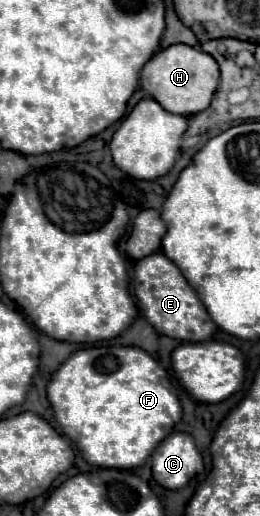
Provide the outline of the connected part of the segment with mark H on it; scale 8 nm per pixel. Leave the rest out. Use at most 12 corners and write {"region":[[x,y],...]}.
{"region":[[187,44],[157,52],[143,90],[181,116],[211,104],[219,66]]}

